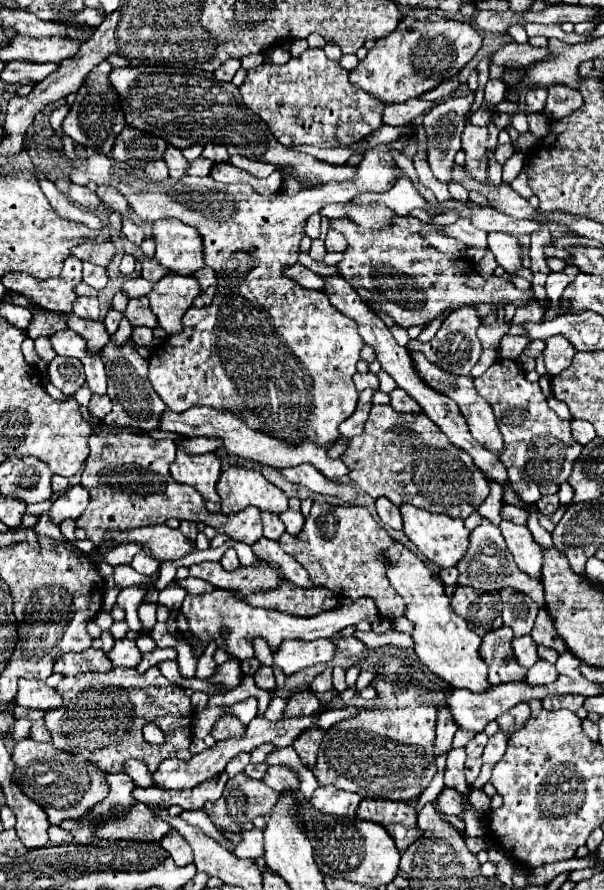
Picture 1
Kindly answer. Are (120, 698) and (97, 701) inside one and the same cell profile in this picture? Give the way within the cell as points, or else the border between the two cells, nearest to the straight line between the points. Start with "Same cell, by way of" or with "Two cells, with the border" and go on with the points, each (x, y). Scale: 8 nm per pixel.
Same cell, by way of (107, 698)

